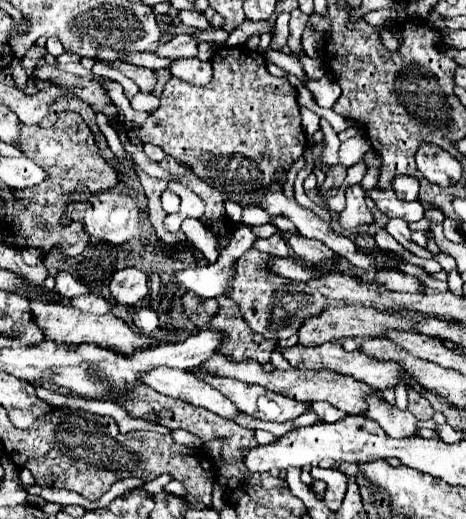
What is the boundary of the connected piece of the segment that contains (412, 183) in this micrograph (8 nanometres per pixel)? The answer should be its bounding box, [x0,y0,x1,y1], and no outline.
[393,175,419,201]

